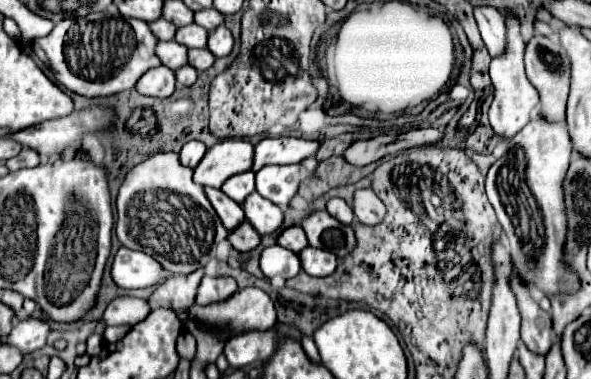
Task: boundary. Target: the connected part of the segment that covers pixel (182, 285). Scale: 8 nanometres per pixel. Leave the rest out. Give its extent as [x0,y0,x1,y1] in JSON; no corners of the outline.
[151,268,203,310]

